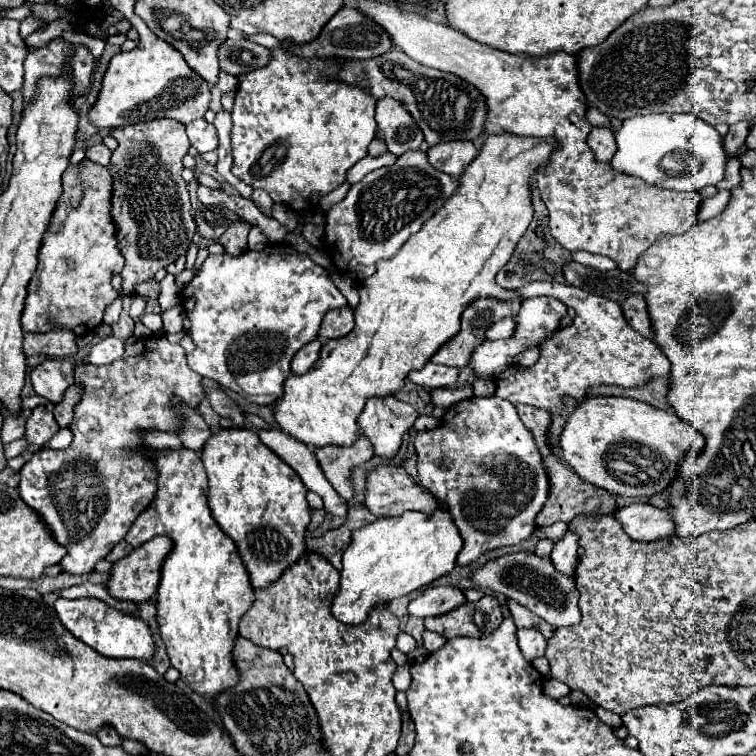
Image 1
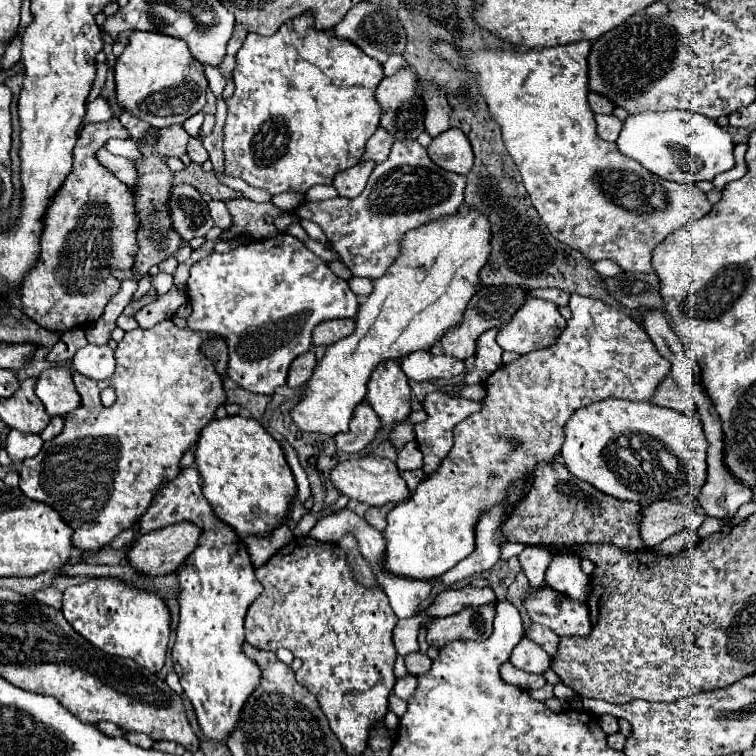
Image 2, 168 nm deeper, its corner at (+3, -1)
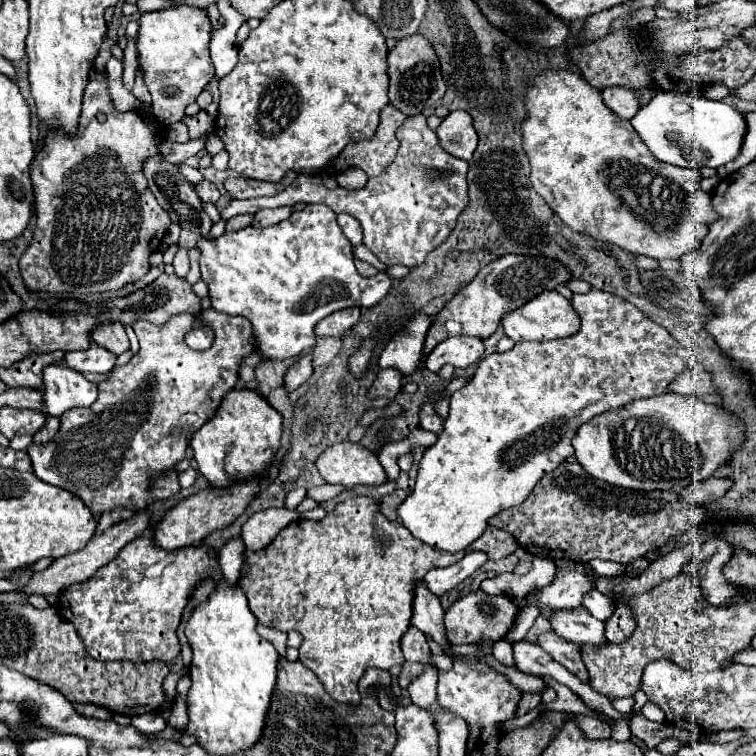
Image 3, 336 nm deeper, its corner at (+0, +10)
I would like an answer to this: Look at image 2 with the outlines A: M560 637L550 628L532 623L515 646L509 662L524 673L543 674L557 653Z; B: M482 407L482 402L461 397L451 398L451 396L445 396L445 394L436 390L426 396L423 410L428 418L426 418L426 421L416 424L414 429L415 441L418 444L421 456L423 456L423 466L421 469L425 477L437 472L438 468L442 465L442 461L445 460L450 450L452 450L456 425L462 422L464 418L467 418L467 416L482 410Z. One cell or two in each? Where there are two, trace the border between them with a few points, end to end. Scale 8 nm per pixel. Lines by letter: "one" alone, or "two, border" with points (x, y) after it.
A: two, border (525, 636), (537, 643), (550, 657)
B: one

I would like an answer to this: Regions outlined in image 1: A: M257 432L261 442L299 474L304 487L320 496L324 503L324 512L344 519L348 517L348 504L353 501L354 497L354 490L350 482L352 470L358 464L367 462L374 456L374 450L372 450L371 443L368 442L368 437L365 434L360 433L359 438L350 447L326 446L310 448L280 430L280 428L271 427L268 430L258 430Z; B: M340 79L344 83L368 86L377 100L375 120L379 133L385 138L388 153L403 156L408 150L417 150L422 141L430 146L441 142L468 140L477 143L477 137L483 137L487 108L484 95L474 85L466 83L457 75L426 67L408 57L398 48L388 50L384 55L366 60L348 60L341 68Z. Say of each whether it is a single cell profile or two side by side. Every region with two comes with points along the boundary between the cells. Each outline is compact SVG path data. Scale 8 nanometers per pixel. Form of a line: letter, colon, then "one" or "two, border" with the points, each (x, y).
A: two, border (314, 448), (313, 452), (322, 473), (334, 490), (348, 503)
B: two, border (377, 100), (386, 95), (396, 98), (415, 121), (422, 132), (424, 140)

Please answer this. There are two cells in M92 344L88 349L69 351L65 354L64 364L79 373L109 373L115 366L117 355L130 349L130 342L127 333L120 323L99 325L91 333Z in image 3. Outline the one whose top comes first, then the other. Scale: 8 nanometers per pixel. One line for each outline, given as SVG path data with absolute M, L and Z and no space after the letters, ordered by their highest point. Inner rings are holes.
M120 323L99 325L90 336L92 342L97 346L108 349L108 352L113 352L116 355L130 349L127 333Z
M92 342L88 349L69 351L65 354L64 364L79 373L109 373L115 366L117 355L100 348Z

